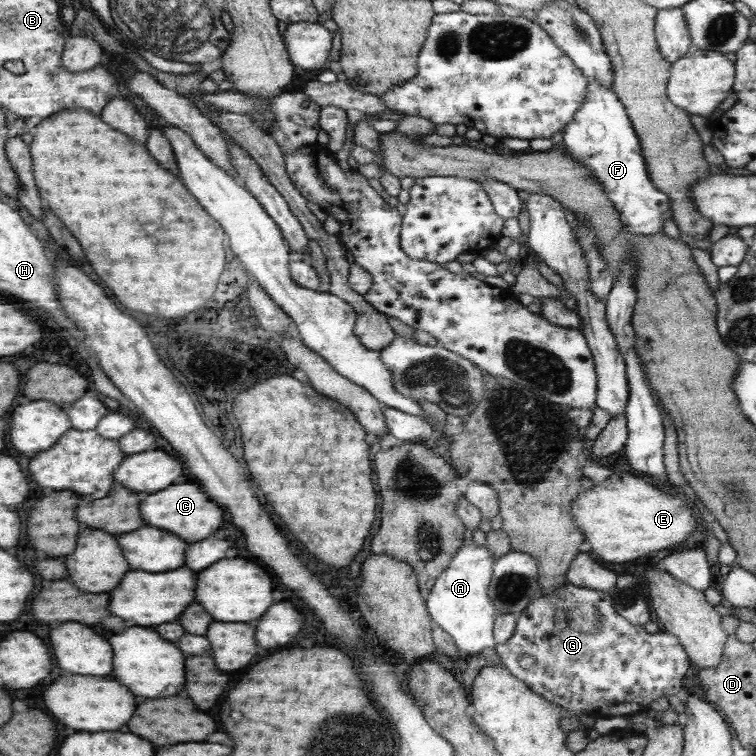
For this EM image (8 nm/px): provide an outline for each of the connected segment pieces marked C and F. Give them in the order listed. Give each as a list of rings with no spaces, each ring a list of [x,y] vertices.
[[[198,484],[168,486],[168,490],[160,490],[143,498],[144,522],[150,526],[172,530],[172,534],[180,534],[180,538],[184,538],[186,542],[200,542],[212,536],[222,526],[224,520],[224,509],[211,497],[208,498],[208,494]]]
[[[592,79],[588,81],[586,101],[563,130],[563,149],[572,155],[574,160],[579,160],[583,165],[586,165],[589,168],[589,177],[604,187],[604,192],[608,198],[615,203],[616,210],[619,211],[627,231],[643,235],[664,233],[664,220],[668,217],[673,219],[674,214],[671,214],[668,195],[664,194],[651,181],[646,158],[642,153],[642,142],[635,130],[634,123],[632,123],[626,107],[623,102],[620,102],[619,95],[615,93],[613,88],[601,85]]]

